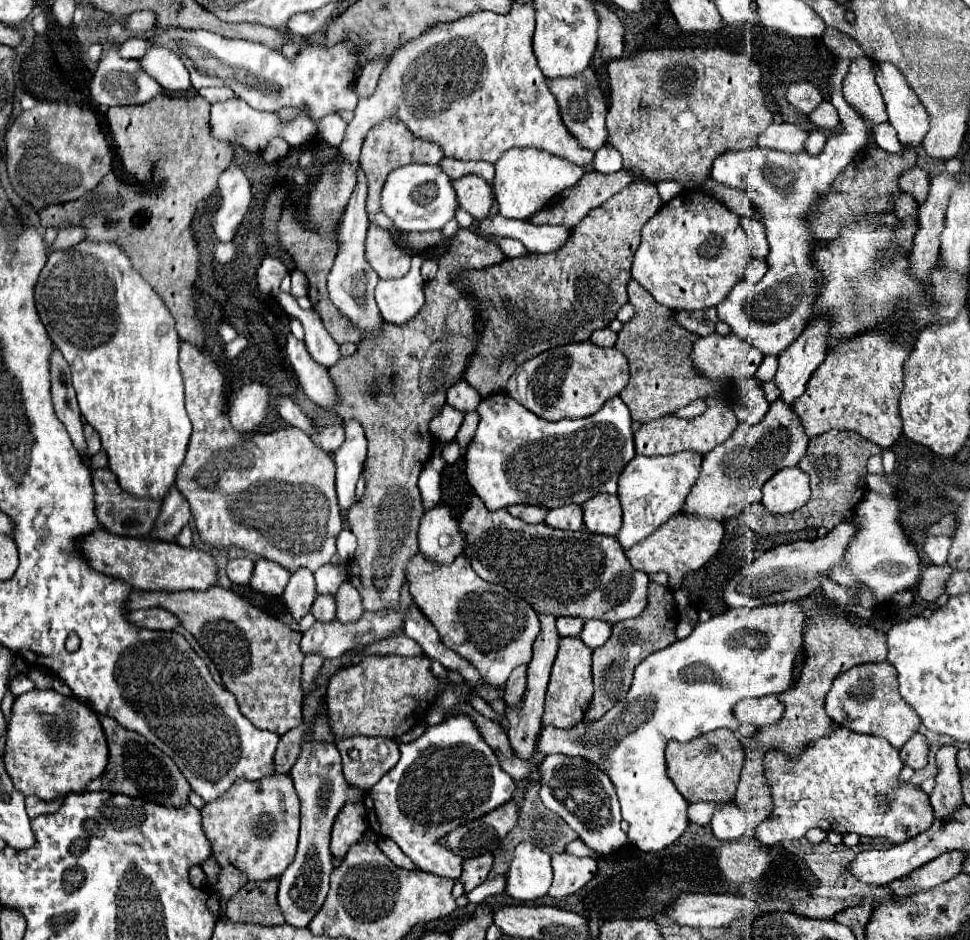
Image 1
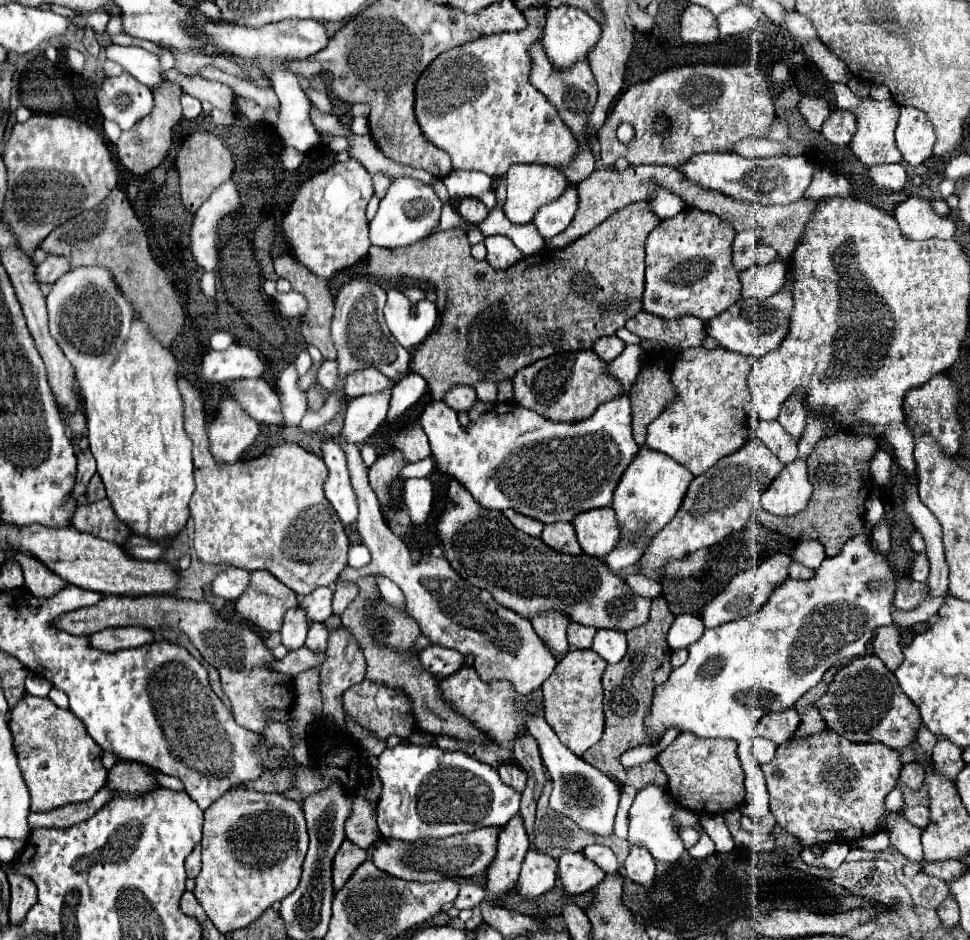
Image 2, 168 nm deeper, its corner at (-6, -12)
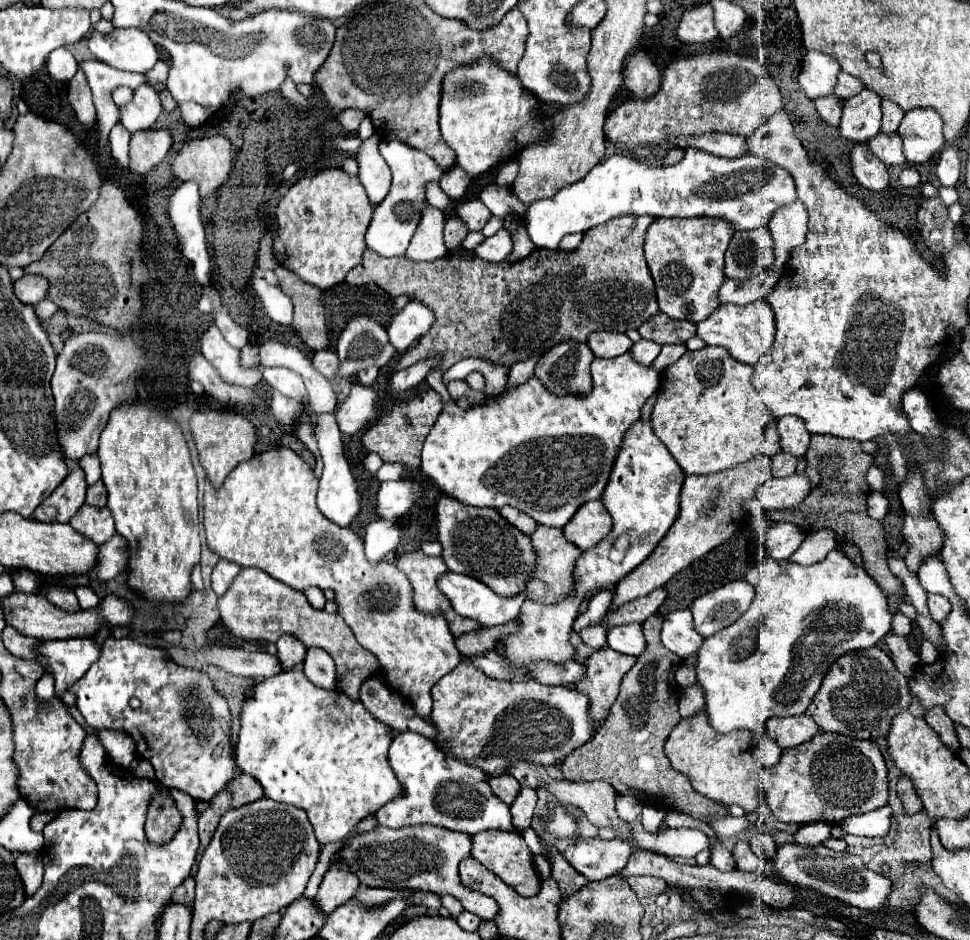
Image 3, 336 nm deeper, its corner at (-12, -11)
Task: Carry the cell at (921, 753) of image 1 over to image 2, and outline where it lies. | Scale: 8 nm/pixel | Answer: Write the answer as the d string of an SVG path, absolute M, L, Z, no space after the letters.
M919 763L903 765L903 769L899 773L899 781L901 781L901 785L909 787L911 791L921 789L921 785L923 785L923 767Z

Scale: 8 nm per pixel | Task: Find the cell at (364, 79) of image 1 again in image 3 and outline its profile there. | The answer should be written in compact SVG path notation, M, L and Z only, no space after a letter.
M345 110L337 116L337 120L341 122L341 126L347 130L347 132L357 132L361 120L365 118L365 112L361 110Z

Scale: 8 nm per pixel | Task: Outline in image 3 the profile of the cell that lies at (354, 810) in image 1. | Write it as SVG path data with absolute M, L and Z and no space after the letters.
M333 866L323 876L315 902L319 904L319 908L323 912L329 914L339 904L347 902L347 898L353 898L359 884L361 884L359 878L355 878L355 874L351 874L351 870L343 870L343 866Z

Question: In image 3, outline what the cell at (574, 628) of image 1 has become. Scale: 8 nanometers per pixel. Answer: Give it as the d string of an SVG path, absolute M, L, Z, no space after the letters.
M595 624L595 626L587 626L581 630L581 640L591 646L593 650L599 650L607 644L607 628L601 626L601 624Z

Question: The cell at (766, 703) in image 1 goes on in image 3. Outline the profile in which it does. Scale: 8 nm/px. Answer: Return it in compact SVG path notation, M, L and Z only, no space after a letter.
M791 716L791 718L769 718L767 720L767 734L783 748L795 748L803 742L807 742L807 738L813 738L815 732L819 732L819 728L815 726L815 722L807 716Z

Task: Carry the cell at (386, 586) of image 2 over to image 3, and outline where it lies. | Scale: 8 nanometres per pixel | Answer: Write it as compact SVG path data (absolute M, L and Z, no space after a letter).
M375 520L367 526L365 556L369 562L383 562L399 546L401 532L393 522Z

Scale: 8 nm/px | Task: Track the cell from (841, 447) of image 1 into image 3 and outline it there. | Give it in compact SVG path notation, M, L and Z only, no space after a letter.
M811 436L809 450L805 454L807 460L807 476L811 480L811 492L809 496L799 504L797 512L789 510L775 510L767 512L767 516L775 522L793 522L803 530L821 530L821 528L831 528L837 534L839 550L845 546L855 546L861 554L863 568L869 576L873 576L879 586L883 588L885 594L895 594L903 590L901 580L891 574L887 562L885 562L885 552L887 552L887 542L885 542L885 532L879 520L873 520L867 514L867 496L871 488L867 486L867 470L873 464L873 458L863 452L861 444L855 440L845 440L845 438L835 438L835 436Z

